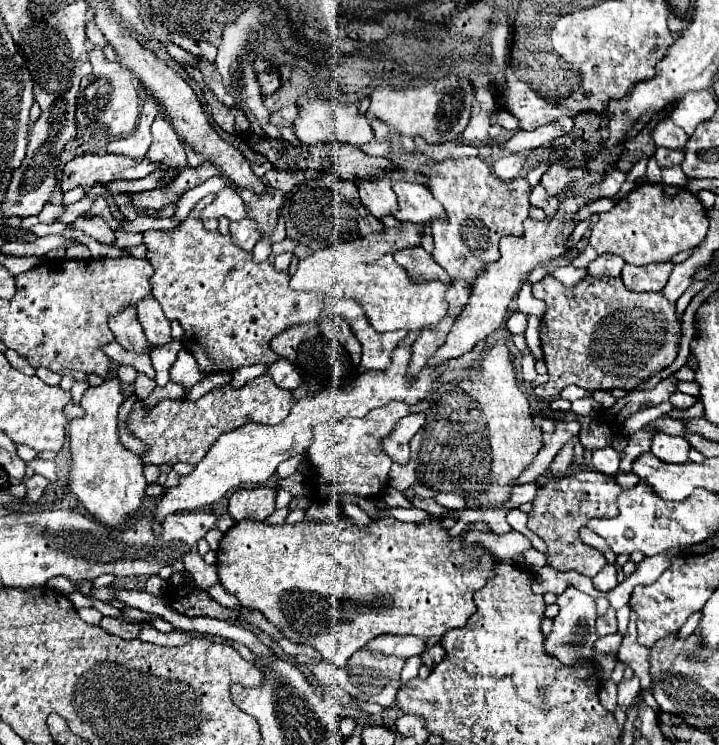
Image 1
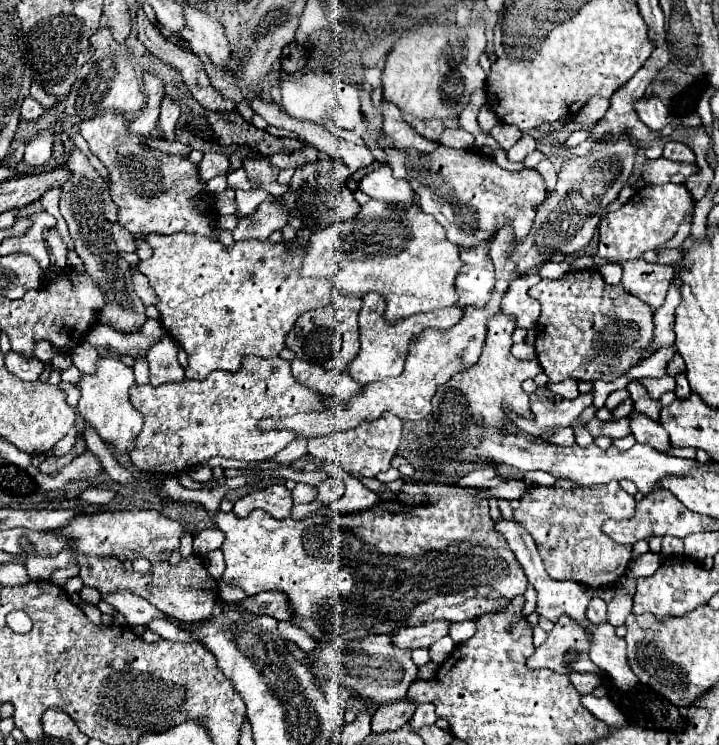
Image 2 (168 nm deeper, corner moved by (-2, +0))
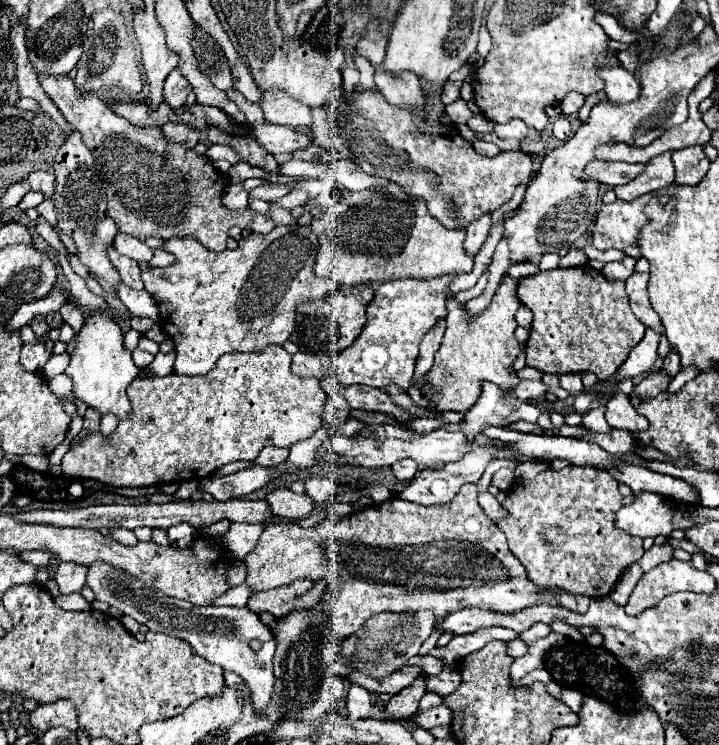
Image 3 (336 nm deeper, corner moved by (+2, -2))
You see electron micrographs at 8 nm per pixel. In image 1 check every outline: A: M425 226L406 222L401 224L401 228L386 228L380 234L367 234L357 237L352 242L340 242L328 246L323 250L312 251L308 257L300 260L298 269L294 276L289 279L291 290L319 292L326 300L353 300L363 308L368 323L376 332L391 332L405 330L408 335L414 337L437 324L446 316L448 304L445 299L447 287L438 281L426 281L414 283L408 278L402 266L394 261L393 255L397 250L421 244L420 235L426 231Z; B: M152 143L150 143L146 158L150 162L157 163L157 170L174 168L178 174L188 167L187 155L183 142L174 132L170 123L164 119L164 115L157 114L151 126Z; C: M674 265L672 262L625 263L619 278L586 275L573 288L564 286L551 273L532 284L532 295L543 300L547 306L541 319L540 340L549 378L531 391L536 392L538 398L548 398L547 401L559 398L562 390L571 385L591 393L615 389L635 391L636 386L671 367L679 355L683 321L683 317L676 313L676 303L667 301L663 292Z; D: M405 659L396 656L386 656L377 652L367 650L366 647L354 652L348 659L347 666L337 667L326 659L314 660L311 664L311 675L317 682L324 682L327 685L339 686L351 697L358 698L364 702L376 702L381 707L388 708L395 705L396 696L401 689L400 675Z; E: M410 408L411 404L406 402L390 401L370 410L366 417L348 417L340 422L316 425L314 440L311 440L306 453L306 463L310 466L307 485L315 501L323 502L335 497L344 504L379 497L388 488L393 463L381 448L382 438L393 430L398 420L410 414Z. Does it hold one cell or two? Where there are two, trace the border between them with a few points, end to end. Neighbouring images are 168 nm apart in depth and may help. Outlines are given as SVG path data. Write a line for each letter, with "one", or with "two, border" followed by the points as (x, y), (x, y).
A: one
B: one
C: two, border (621, 277), (620, 279), (630, 289), (636, 291), (662, 291)
D: one
E: one

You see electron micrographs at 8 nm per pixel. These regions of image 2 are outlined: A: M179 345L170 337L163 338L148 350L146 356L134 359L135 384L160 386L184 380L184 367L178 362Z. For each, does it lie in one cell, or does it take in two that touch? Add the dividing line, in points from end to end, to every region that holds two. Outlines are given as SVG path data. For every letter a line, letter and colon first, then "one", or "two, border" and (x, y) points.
A: two, border (145, 356), (148, 362), (149, 383)

